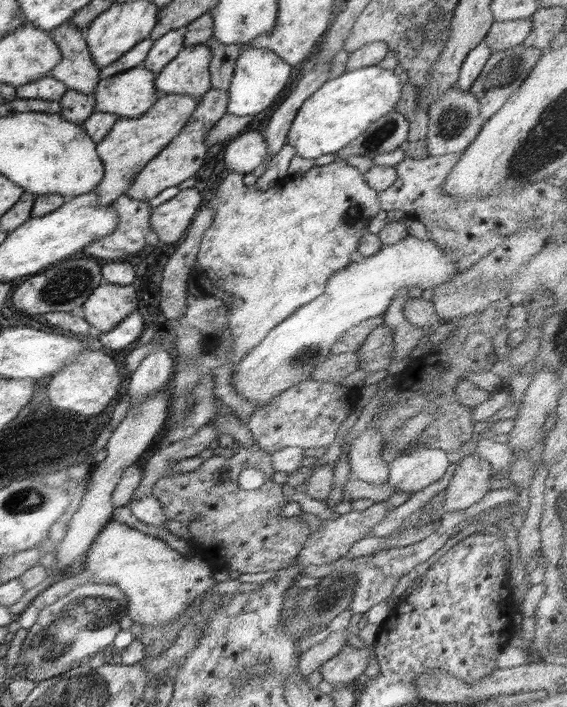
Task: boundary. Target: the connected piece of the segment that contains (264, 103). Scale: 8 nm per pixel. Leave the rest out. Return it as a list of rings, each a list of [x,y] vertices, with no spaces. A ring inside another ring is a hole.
[[[260,48],[241,49],[234,63],[233,77],[227,93],[227,112],[234,116],[256,115],[284,95],[284,88],[290,80],[292,65],[282,60],[275,52]]]

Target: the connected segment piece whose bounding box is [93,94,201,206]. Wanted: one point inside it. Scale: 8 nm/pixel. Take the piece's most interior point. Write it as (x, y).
(130, 144)

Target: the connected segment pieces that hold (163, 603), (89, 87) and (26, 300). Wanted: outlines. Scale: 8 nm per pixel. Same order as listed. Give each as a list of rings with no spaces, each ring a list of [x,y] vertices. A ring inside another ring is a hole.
[[[110,521],[102,528],[98,537],[94,539],[91,547],[87,550],[82,561],[77,564],[79,567],[78,573],[74,576],[66,575],[56,579],[53,583],[48,583],[48,586],[19,614],[18,624],[20,628],[29,629],[38,618],[40,611],[47,606],[59,601],[62,597],[70,594],[77,586],[93,582],[94,584],[114,584],[122,590],[126,595],[126,610],[127,615],[133,622],[137,622],[142,626],[167,625],[173,620],[176,620],[196,599],[201,602],[205,598],[209,598],[213,594],[233,594],[234,592],[243,593],[250,592],[253,589],[253,584],[241,582],[238,579],[231,580],[224,575],[215,575],[215,571],[206,562],[206,558],[197,553],[193,559],[186,559],[186,556],[177,551],[175,543],[165,538],[155,538],[130,528],[122,522]]]
[[[68,22],[54,28],[50,35],[62,53],[60,62],[52,68],[50,75],[69,89],[93,93],[101,81],[100,68],[92,60],[83,30]]]
[[[68,258],[59,260],[44,272],[23,278],[12,292],[14,308],[24,314],[43,314],[48,312],[70,312],[82,316],[82,304],[104,282],[98,260],[92,258]]]

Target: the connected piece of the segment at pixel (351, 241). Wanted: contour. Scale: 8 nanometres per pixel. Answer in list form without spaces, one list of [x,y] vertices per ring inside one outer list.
[[[335,160],[333,163],[316,166],[314,165],[310,170],[298,178],[288,177],[286,180],[282,180],[279,184],[274,185],[270,190],[261,190],[255,187],[255,185],[247,186],[244,184],[244,175],[236,172],[230,172],[228,178],[222,182],[219,189],[215,192],[215,197],[207,204],[208,208],[214,211],[213,223],[206,229],[205,235],[203,236],[200,250],[198,251],[196,261],[194,262],[194,269],[198,270],[198,274],[202,272],[206,278],[212,280],[212,284],[216,285],[225,292],[234,294],[234,300],[232,307],[228,309],[224,303],[224,311],[227,312],[227,330],[219,332],[218,335],[214,335],[216,340],[212,342],[212,348],[210,348],[210,342],[205,337],[210,334],[201,332],[201,349],[198,356],[195,358],[185,358],[185,360],[176,360],[176,366],[174,368],[173,377],[166,386],[166,398],[168,398],[168,420],[165,424],[167,431],[172,430],[174,426],[178,428],[178,424],[182,424],[182,420],[190,414],[190,410],[194,408],[194,399],[192,399],[192,392],[194,388],[200,386],[200,380],[206,378],[206,376],[214,376],[214,370],[218,368],[218,365],[225,363],[228,359],[233,364],[232,368],[236,369],[237,362],[244,356],[247,355],[254,347],[257,347],[264,337],[269,332],[278,326],[283,320],[286,320],[293,312],[296,312],[302,305],[308,304],[311,300],[316,300],[320,296],[327,285],[328,279],[339,270],[346,268],[354,259],[358,253],[358,245],[362,235],[367,232],[368,224],[370,220],[377,214],[381,209],[379,203],[379,191],[370,188],[364,176],[360,170],[350,166],[345,160]]]

